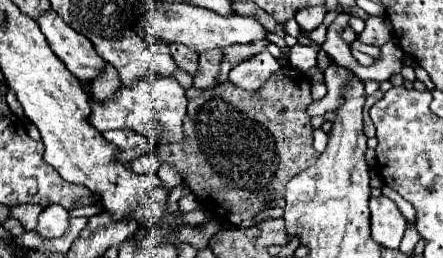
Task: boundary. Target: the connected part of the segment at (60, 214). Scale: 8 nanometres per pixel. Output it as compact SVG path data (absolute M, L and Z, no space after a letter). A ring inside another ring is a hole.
M52 205L40 213L36 233L40 233L46 239L56 239L62 237L68 231L68 227L70 227L70 211L62 205Z

